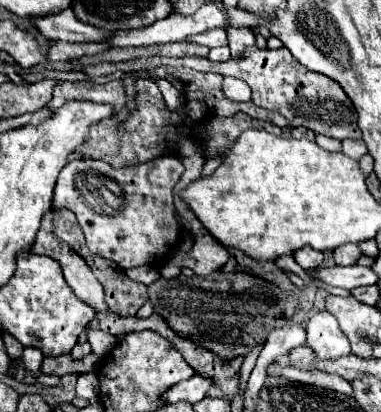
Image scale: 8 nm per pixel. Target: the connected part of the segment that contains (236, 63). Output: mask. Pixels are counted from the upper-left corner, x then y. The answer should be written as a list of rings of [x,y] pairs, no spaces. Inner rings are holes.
[[[250,47],[244,57],[232,57],[226,63],[212,63],[210,59],[202,57],[182,57],[182,59],[170,59],[170,57],[150,57],[150,59],[136,59],[128,63],[116,63],[116,71],[150,71],[154,67],[170,67],[170,65],[182,65],[196,71],[212,71],[220,75],[230,75],[236,79],[242,79],[252,89],[252,103],[258,107],[264,107],[268,111],[278,111],[284,115],[292,127],[308,127],[314,133],[334,137],[334,139],[360,139],[360,127],[356,123],[356,111],[348,95],[342,91],[342,87],[332,81],[330,77],[322,73],[308,71],[304,65],[300,65],[292,53],[286,47],[280,49],[256,49]]]

